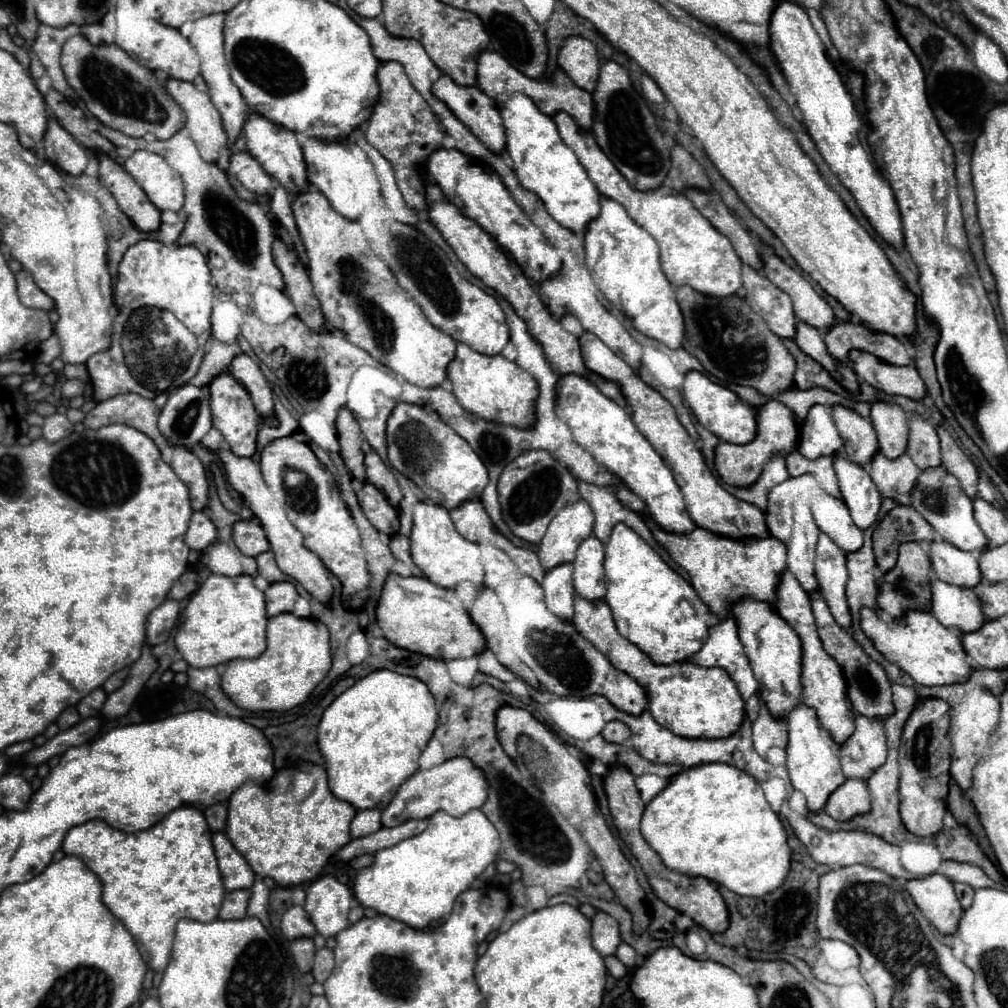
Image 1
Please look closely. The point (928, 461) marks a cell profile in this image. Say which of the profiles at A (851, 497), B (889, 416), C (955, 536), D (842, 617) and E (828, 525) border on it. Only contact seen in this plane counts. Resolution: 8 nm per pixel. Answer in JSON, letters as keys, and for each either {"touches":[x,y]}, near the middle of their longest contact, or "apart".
{"A":"apart","B":{"touches":[909,433]},"C":{"touches":[931,468]},"D":"apart","E":"apart"}

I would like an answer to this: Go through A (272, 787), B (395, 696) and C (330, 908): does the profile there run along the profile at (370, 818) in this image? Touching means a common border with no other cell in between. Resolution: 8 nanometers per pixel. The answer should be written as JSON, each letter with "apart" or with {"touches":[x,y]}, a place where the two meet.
{"A":{"touches":[350,825]},"B":{"touches":[369,808]},"C":"apart"}

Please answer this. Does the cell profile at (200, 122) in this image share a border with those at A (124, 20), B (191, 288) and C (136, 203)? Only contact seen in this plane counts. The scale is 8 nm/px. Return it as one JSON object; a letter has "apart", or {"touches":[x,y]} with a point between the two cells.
{"A":{"touches":[181,80]},"B":"apart","C":"apart"}

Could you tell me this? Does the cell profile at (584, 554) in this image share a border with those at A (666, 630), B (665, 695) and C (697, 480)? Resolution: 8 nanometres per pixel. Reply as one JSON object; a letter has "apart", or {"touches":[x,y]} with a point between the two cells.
{"A":{"touches":[603,572]},"B":{"touches":[590,600]},"C":"apart"}

